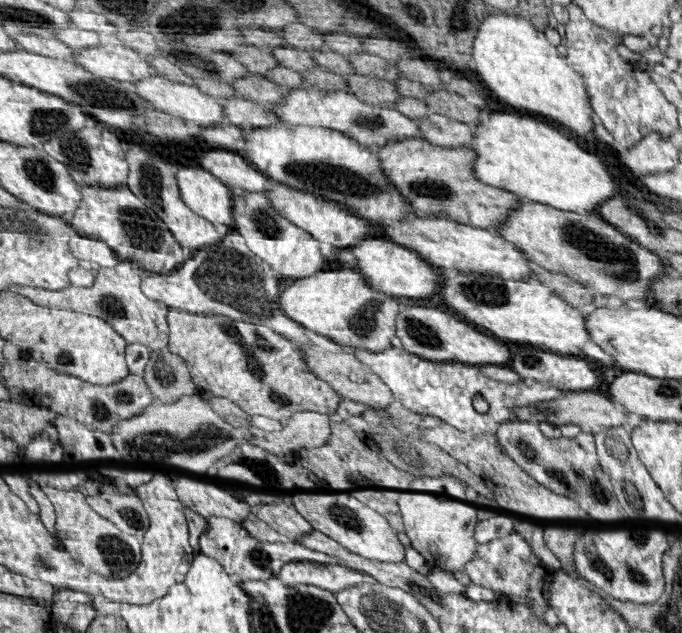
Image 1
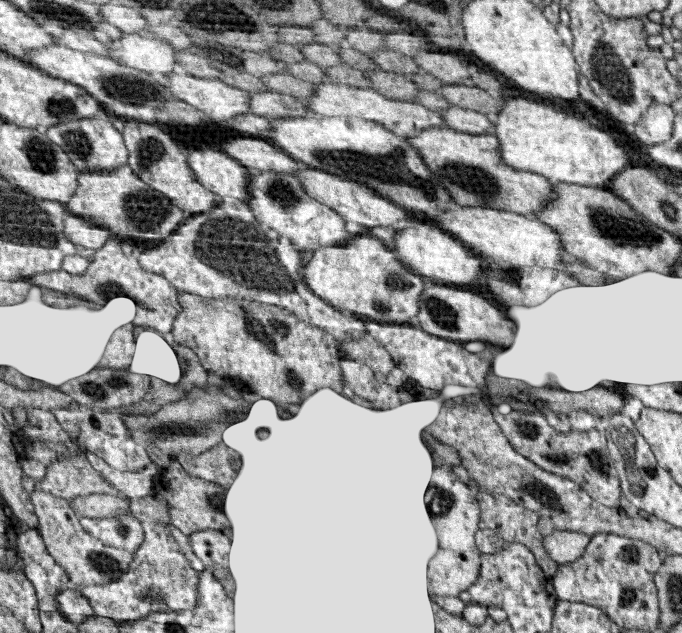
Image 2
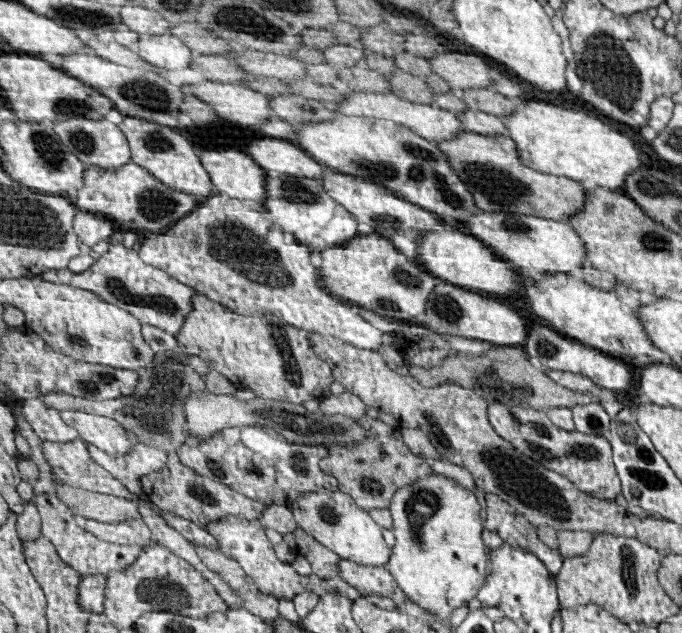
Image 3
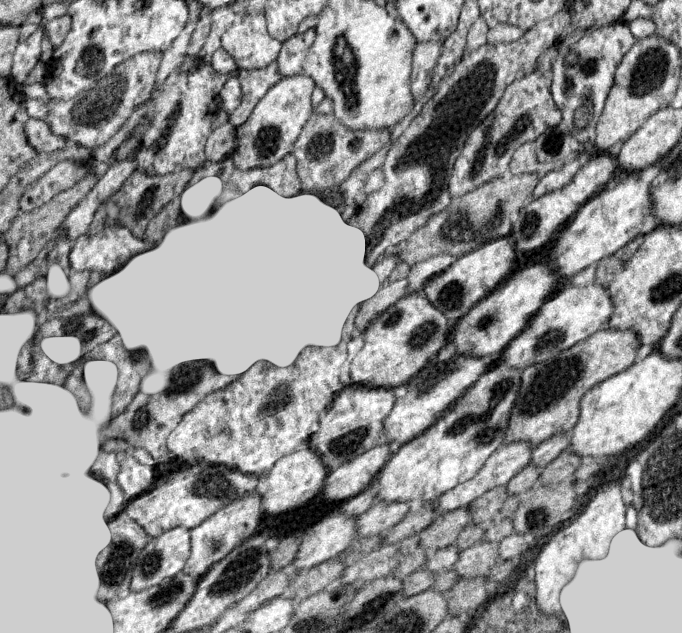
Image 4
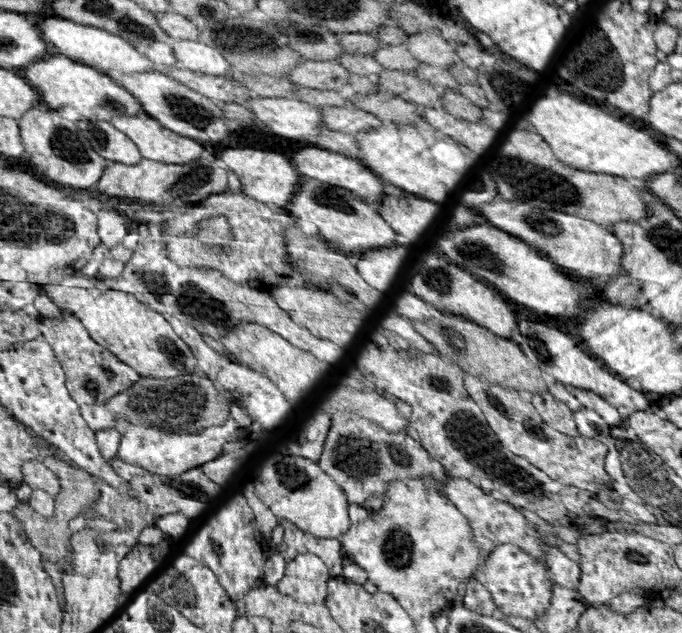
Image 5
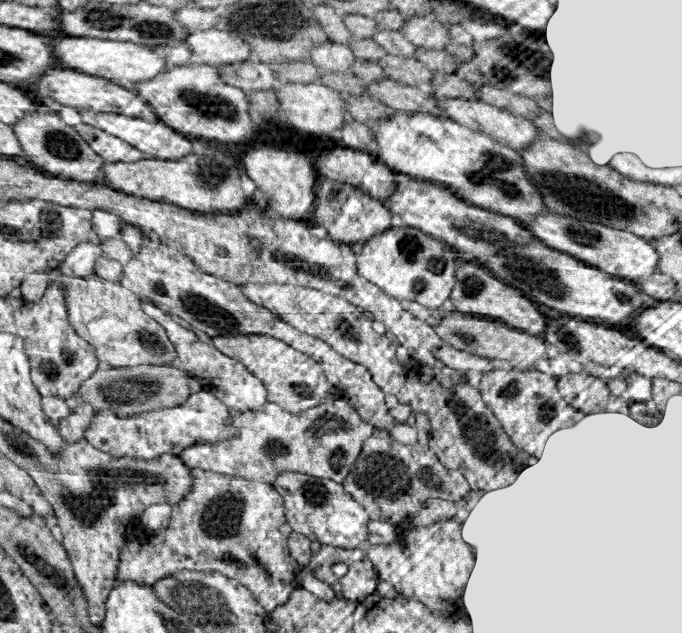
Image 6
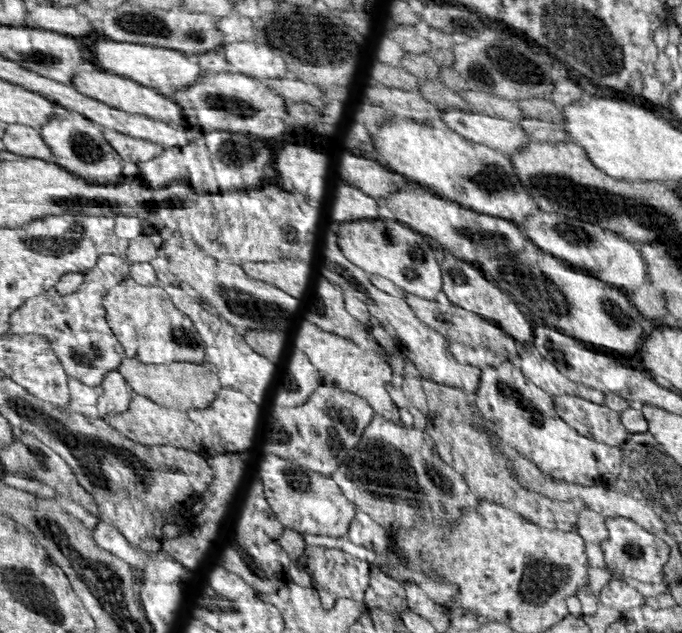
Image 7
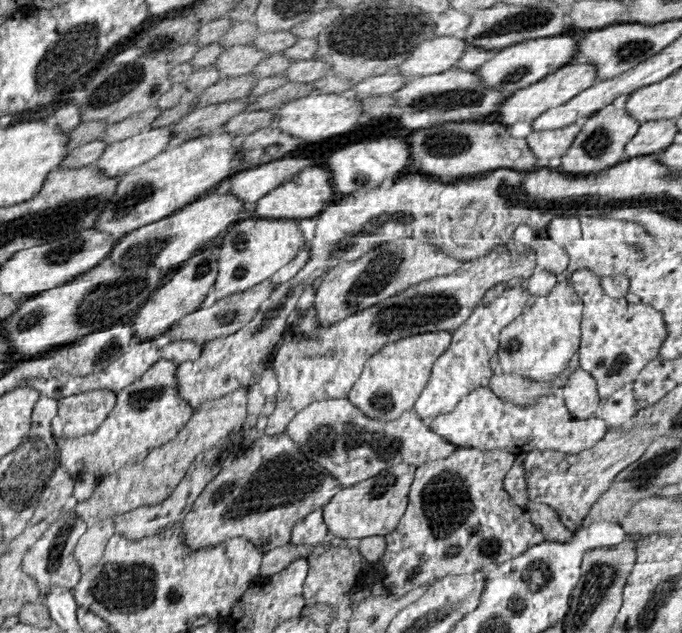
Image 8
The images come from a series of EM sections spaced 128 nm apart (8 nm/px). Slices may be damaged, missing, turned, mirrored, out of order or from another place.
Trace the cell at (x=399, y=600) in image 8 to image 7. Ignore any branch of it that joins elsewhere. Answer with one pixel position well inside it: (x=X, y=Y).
(x=311, y=625)

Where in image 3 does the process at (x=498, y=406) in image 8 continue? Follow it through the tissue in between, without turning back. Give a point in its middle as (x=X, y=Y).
(x=144, y=460)

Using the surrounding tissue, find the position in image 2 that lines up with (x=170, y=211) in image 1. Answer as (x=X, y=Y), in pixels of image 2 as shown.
(x=162, y=191)

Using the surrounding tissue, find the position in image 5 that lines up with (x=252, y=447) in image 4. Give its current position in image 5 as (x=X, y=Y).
(x=223, y=218)

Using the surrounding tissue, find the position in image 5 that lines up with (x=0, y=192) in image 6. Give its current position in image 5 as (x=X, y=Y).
(x=11, y=195)

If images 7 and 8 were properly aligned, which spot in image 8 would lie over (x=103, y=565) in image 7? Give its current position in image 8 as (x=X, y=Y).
(x=606, y=559)

